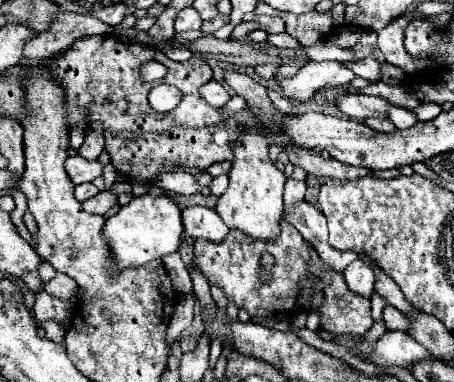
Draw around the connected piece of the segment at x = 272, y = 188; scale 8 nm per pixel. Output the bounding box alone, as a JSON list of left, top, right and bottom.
[216,126,286,240]

